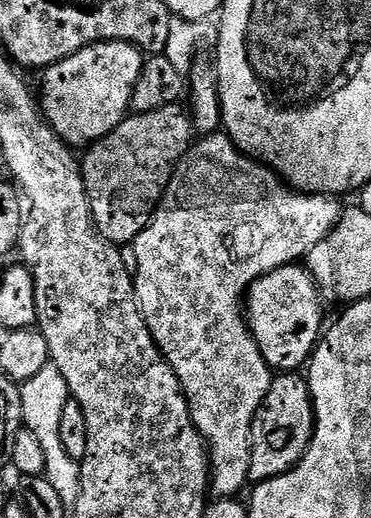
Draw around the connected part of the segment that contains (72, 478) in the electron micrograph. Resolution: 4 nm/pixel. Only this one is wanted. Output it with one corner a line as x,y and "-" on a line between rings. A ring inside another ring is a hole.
48,365
45,369
41,369
41,373
37,373
37,377
22,384
21,391
23,391
22,426
31,431
43,450
46,465
45,479
63,493
67,493
70,487
71,490
78,488
79,463
65,453
64,446
60,443
61,413
69,401
65,377
61,377
55,366

